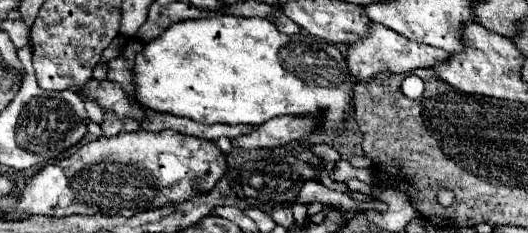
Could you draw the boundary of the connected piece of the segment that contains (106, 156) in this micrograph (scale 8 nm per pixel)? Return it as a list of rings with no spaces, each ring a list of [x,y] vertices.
[[[144,129],[138,133],[120,133],[116,137],[100,137],[96,141],[90,141],[82,145],[82,149],[70,155],[68,159],[46,165],[26,183],[26,189],[16,199],[16,209],[48,217],[66,217],[74,213],[130,217],[140,211],[158,209],[170,203],[184,203],[196,195],[204,195],[212,191],[212,187],[222,179],[224,171],[226,171],[226,155],[216,147],[214,141],[180,135],[170,129],[160,133]]]

